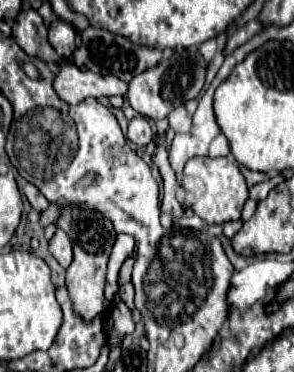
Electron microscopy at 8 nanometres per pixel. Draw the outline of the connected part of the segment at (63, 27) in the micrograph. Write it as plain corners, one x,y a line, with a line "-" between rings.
52,21
48,27
48,39
56,53
62,57
68,57
76,49
76,33
68,21

